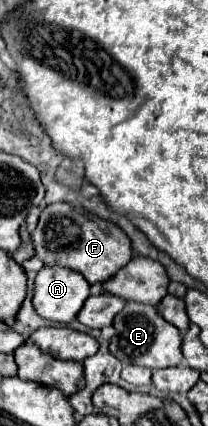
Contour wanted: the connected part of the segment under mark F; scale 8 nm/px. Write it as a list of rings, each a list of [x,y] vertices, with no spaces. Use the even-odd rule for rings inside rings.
[[[70,203],[46,205],[46,209],[42,211],[38,225],[30,237],[34,243],[36,257],[44,265],[68,267],[68,269],[84,275],[84,279],[90,285],[108,281],[110,277],[114,277],[114,273],[118,269],[122,269],[132,259],[130,239],[126,237],[126,233],[110,221],[90,215],[80,205],[76,205],[76,207]]]

